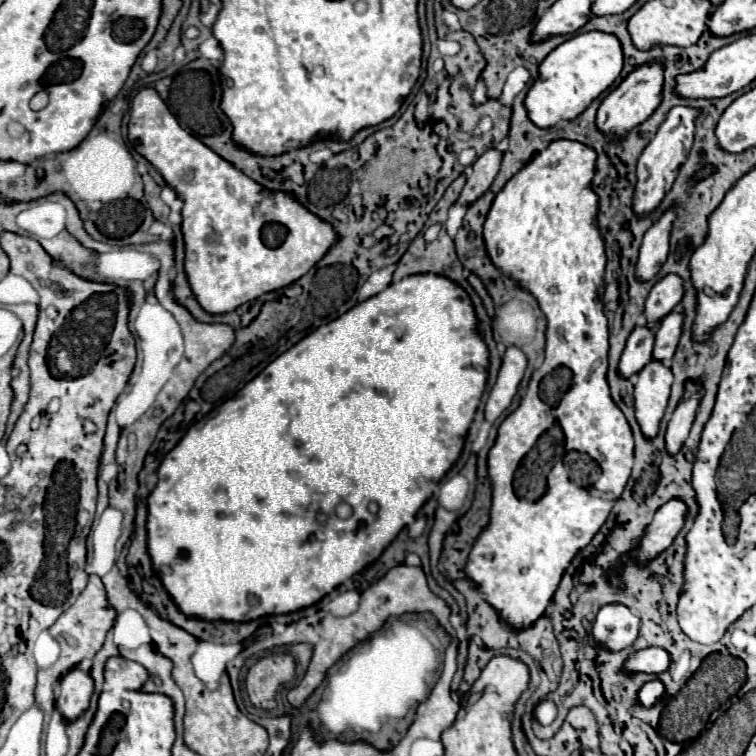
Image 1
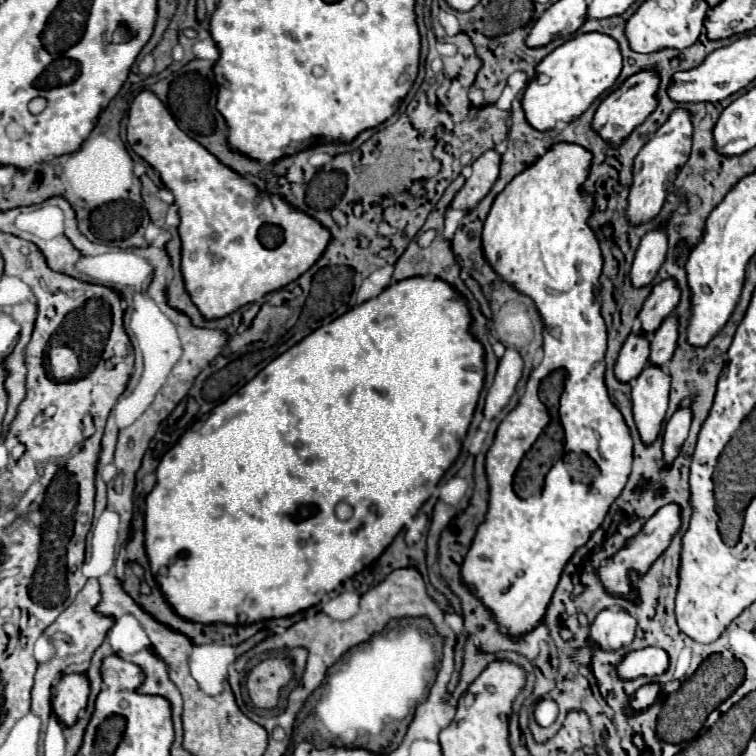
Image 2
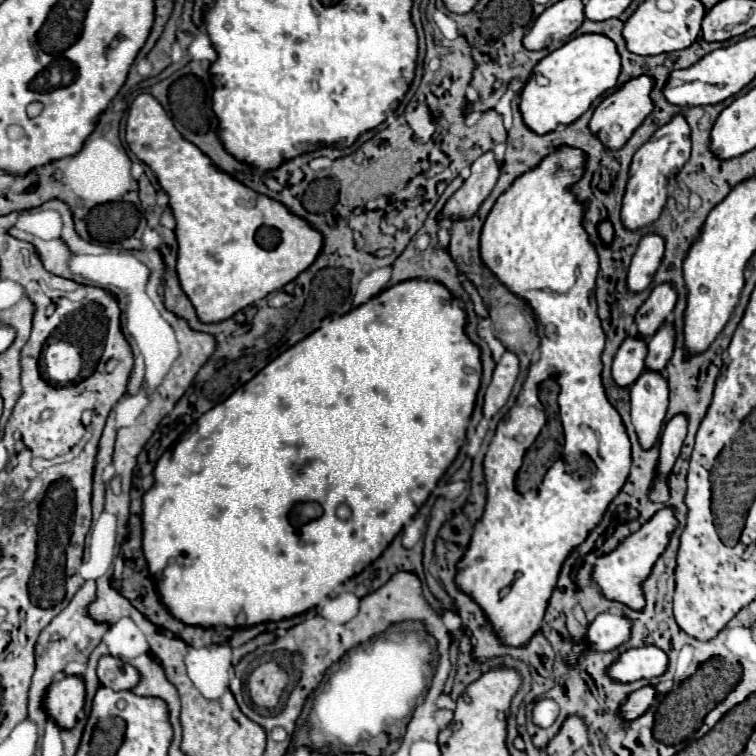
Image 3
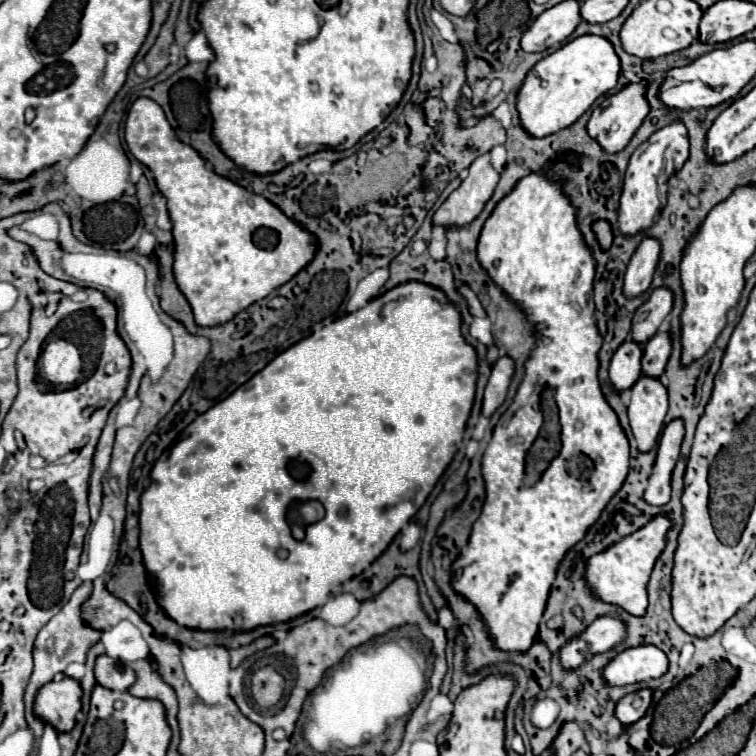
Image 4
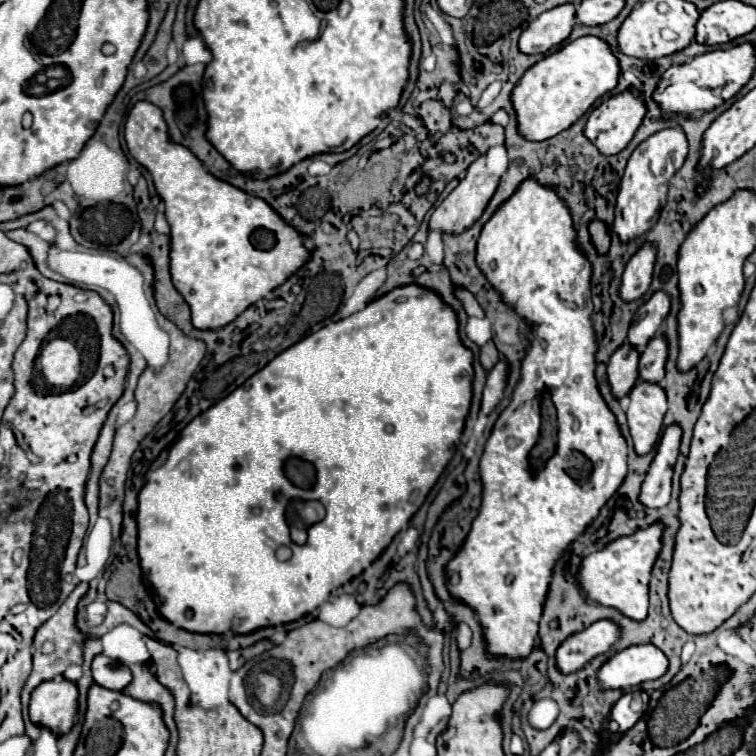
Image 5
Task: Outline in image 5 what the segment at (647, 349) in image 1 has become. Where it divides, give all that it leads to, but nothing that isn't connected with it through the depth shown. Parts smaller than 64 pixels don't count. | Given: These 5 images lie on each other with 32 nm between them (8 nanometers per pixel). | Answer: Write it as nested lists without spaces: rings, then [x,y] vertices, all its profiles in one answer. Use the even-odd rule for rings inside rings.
[[[622,344],[608,362],[608,380],[616,398],[622,398],[638,382],[638,362],[640,352],[632,344]]]

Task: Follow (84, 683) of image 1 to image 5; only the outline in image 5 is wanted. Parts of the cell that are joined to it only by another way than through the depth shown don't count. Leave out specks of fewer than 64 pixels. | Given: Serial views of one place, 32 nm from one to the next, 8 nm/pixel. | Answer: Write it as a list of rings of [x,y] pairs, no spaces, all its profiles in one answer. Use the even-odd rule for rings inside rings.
[[[58,678],[58,680],[50,680],[50,682],[42,682],[30,700],[30,718],[32,722],[40,724],[40,726],[48,726],[54,734],[68,734],[74,726],[74,716],[78,714],[78,686],[66,678]]]

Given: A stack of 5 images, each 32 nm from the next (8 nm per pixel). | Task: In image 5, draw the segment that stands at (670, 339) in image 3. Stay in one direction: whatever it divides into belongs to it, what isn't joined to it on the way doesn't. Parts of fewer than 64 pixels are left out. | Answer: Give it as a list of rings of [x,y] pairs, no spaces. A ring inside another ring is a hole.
[[[658,334],[642,348],[640,378],[648,382],[660,382],[664,378],[666,358],[668,358],[668,342],[664,334]]]

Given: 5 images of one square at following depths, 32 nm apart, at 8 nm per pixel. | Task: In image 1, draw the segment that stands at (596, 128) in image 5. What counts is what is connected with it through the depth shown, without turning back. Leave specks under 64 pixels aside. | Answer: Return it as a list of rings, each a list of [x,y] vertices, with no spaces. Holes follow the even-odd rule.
[[[654,60],[652,64],[640,64],[640,68],[634,68],[622,84],[618,84],[600,104],[596,124],[604,134],[624,136],[634,126],[642,124],[652,112],[660,106],[660,92],[664,88],[664,60]]]

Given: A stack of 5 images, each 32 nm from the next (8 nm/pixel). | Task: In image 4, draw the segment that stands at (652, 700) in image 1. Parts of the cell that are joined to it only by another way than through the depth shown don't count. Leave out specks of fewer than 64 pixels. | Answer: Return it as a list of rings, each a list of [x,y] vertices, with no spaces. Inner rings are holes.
[[[642,688],[642,690],[638,690],[638,692],[626,694],[626,696],[618,702],[618,706],[616,706],[616,718],[618,718],[624,726],[628,726],[628,724],[640,720],[640,718],[648,712],[650,704],[652,704],[652,690],[650,690],[650,688]]]

